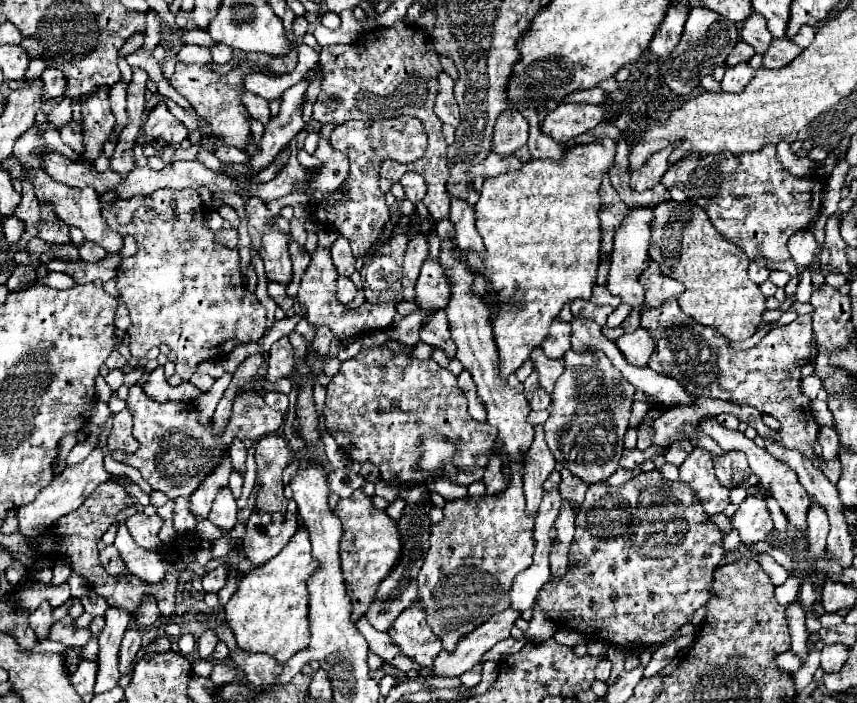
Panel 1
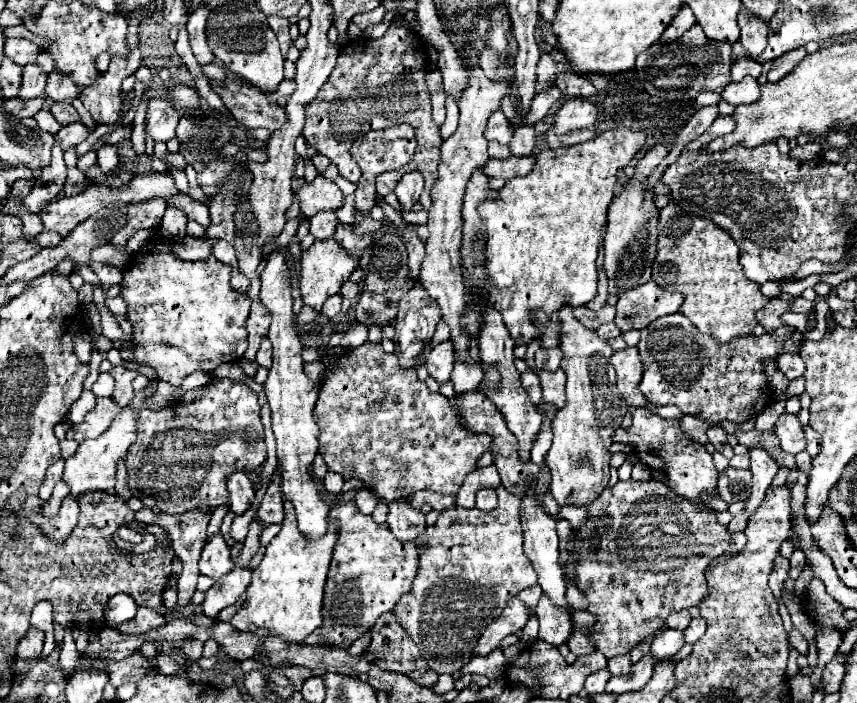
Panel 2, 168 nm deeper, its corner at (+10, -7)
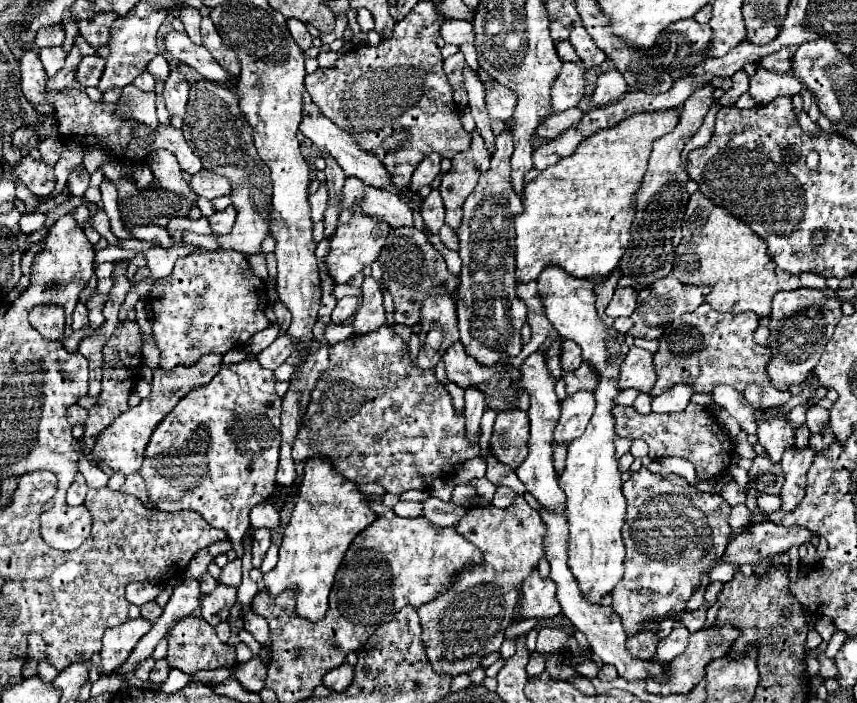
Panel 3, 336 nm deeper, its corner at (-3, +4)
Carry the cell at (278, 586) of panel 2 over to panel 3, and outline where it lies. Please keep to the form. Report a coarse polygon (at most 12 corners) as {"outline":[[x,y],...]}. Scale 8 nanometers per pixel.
{"outline":[[315,455],[263,575],[297,587],[297,613],[327,613],[351,541],[377,515],[359,487]]}

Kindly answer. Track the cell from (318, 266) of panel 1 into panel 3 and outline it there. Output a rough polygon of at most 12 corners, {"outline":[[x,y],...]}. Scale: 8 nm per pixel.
{"outline":[[353,205],[353,219],[331,237],[327,267],[337,283],[379,257],[387,221]]}

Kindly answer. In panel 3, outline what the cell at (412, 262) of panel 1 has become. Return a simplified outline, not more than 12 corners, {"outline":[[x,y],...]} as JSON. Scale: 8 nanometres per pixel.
{"outline":[[439,189],[423,199],[421,215],[429,233],[445,225]]}

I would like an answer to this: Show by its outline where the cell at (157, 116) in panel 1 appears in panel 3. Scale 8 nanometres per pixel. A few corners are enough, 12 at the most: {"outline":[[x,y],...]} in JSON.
{"outline":[[173,69],[163,97],[171,115],[185,115],[189,83]]}

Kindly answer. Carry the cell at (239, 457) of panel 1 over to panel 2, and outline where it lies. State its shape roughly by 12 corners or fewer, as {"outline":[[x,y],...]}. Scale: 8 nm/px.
{"outline":[[246,472],[228,476],[230,510],[242,514],[254,500]]}

